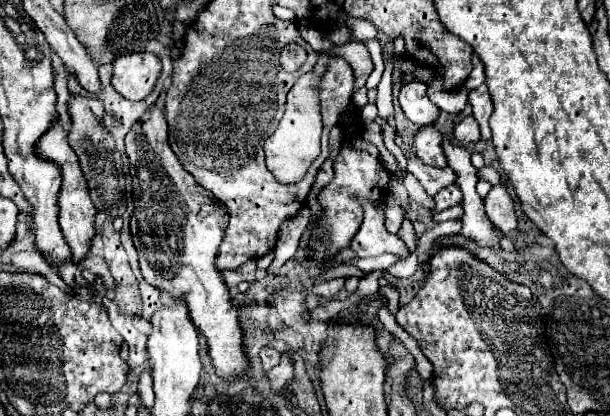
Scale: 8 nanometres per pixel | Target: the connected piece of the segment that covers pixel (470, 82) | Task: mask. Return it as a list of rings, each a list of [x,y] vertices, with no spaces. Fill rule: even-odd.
[[[473,54],[472,62],[474,69],[465,81],[465,88],[468,90],[474,90],[485,82],[485,70],[483,63],[477,55]]]

